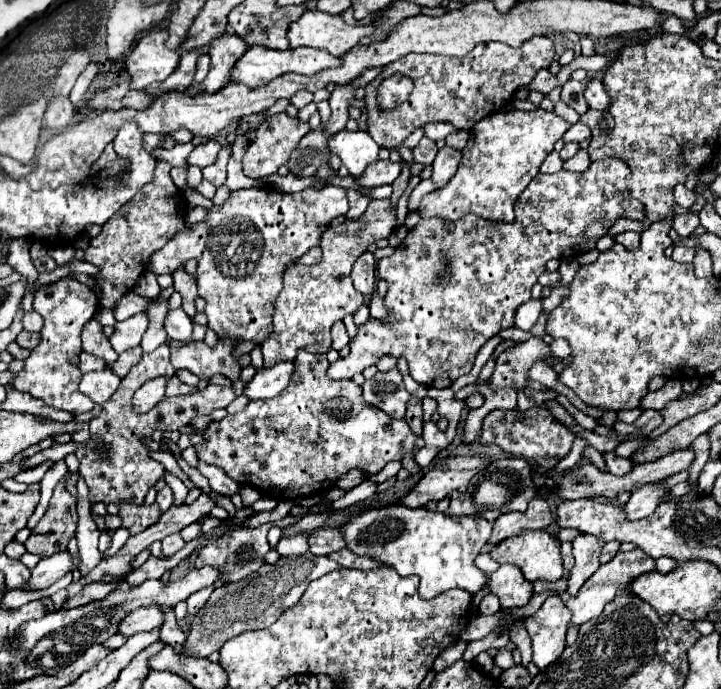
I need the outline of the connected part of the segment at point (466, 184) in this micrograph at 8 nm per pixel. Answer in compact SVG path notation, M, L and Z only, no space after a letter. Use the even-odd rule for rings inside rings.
M537 107L535 111L513 109L507 113L487 115L485 119L475 123L475 127L469 131L469 141L467 141L465 149L461 151L463 157L461 157L461 163L459 163L455 177L451 177L451 181L443 189L435 189L423 197L423 201L417 209L419 215L421 217L439 215L443 219L455 221L461 215L475 213L475 215L481 215L481 217L491 219L491 221L513 221L513 217L515 217L513 205L515 205L517 197L525 191L525 187L531 183L531 179L539 173L541 163L553 151L553 145L563 137L563 133L569 127L571 127L571 123L565 121L563 117L555 115L555 111L545 111L541 107Z

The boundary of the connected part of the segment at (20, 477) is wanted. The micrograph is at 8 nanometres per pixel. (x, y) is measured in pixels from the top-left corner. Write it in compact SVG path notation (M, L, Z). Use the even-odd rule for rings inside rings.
M44 461L40 466L30 469L30 470L25 470L25 471L20 471L14 479L18 482L26 483L26 484L33 484L33 483L38 483L41 481L43 478L45 472L52 467L54 464L53 461Z

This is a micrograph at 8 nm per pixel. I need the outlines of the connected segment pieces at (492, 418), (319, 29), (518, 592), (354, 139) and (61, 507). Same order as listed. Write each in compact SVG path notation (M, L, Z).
M543 405L531 411L517 411L517 409L515 411L491 411L483 419L481 443L485 445L495 443L507 453L525 457L543 469L553 469L569 453L573 441L575 441L575 435L565 425L561 425Z
M309 9L299 21L291 23L287 39L291 47L317 47L331 55L345 55L359 43L361 37L373 35L375 25L347 25L341 15L327 15L317 9Z
M501 565L497 571L491 573L489 591L501 599L501 607L523 607L533 595L531 583L523 577L519 567L515 565Z
M339 131L329 139L329 149L333 155L339 155L349 173L359 179L365 167L379 159L379 145L367 135L367 131Z
M59 483L51 497L49 509L31 531L31 537L25 541L25 549L39 557L51 557L67 549L67 543L75 537L77 529L77 511L75 497Z

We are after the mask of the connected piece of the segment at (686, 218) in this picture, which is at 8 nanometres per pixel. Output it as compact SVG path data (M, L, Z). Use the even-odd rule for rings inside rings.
M683 213L683 215L677 215L677 217L673 219L673 229L677 231L679 239L689 237L697 227L699 227L699 217L697 217L697 215L687 215L687 213Z

